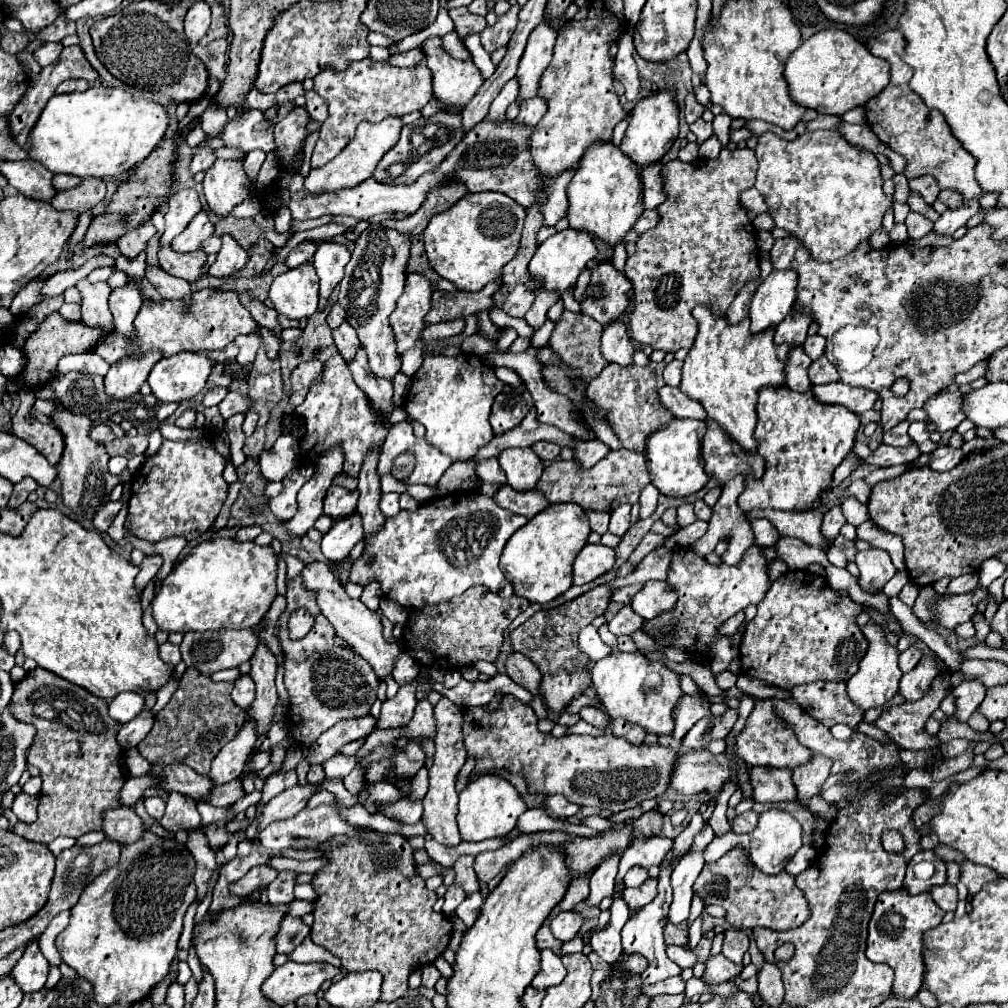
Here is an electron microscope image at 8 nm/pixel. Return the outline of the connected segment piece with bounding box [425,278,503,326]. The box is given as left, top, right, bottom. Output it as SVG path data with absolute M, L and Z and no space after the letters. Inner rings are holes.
M495 280L487 284L481 292L455 292L455 296L449 296L441 290L435 290L433 294L433 308L429 316L425 316L425 324L433 322L451 322L457 318L467 318L471 314L477 314L481 310L489 310L493 306L493 294L503 286L503 280Z

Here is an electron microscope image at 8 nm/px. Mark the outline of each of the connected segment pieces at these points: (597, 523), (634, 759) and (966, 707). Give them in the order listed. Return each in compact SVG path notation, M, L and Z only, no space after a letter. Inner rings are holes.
M585 508L585 514L591 522L591 530L597 532L597 534L605 534L607 532L607 526L609 526L609 518L611 514L609 512L593 512L589 508Z
M511 694L503 698L503 708L495 714L483 706L465 708L463 736L467 752L475 756L477 762L471 780L487 774L491 768L507 766L513 774L519 772L527 780L531 792L561 794L575 804L609 808L611 812L621 812L643 800L661 796L671 784L673 766L679 758L671 748L659 744L633 746L625 738L617 738L609 732L603 736L573 734L563 738L543 734L537 730L535 712Z
M963 680L957 688L953 688L957 714L955 718L961 722L967 722L967 718L979 708L979 704L985 698L987 688L979 680Z

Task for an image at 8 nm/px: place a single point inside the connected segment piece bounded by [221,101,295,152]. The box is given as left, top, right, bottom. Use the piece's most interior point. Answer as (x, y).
(241, 133)

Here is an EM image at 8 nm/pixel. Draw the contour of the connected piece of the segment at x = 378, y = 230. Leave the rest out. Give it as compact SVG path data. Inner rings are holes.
M371 224L355 244L355 252L345 266L345 276L339 282L339 304L347 308L347 322L355 328L373 372L381 378L393 380L393 376L401 368L401 358L393 344L389 314L393 312L395 300L401 296L401 290L405 286L405 266L409 260L411 242L397 230Z

